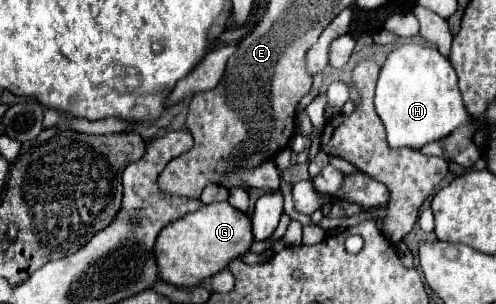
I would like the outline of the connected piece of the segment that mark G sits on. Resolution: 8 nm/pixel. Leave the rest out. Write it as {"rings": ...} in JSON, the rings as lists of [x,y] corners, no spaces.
{"rings":[[[212,202],[168,224],[156,240],[160,278],[174,286],[192,288],[224,270],[234,258],[244,256],[254,242],[250,218],[228,202]]]}

